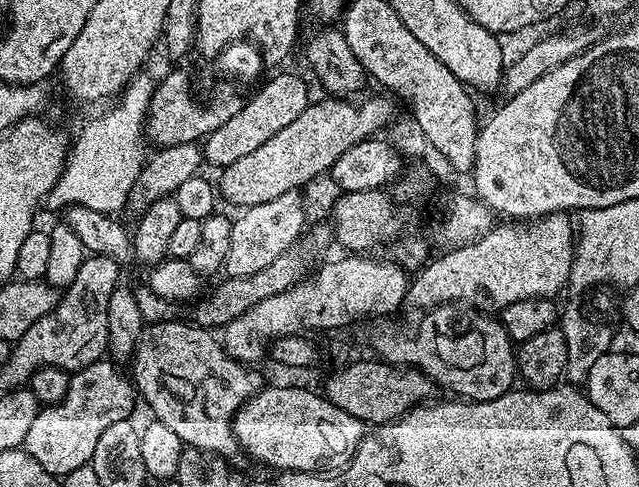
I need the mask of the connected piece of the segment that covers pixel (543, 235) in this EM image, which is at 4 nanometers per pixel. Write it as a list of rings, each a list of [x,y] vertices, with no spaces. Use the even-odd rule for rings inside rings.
[[[548,213],[543,217],[514,219],[509,223],[495,224],[478,241],[467,245],[447,248],[443,257],[427,260],[421,269],[413,274],[406,292],[405,304],[418,311],[429,311],[437,305],[465,303],[470,307],[481,307],[486,311],[500,311],[508,303],[533,297],[553,298],[570,281],[574,266],[574,246],[576,244],[576,225],[569,221],[566,213]]]

